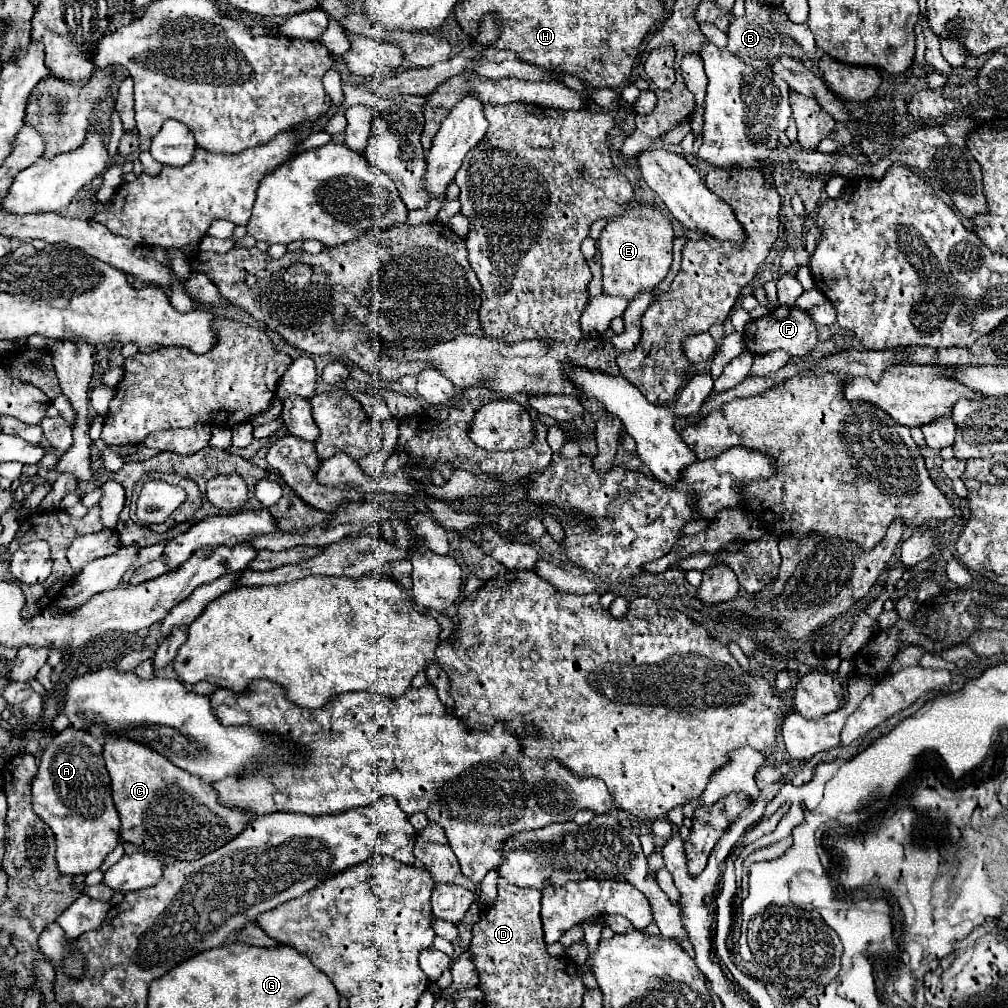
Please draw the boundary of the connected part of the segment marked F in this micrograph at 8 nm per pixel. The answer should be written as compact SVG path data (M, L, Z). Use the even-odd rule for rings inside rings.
M778 306L764 318L750 320L744 328L744 344L752 354L768 354L772 350L786 350L790 356L806 356L816 346L816 324L814 320L796 306Z

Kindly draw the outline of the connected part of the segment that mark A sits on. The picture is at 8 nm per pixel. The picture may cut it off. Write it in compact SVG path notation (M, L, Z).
M62 730L42 752L32 796L34 812L44 818L56 836L58 870L66 876L98 870L120 840L120 816L112 802L102 742L86 730Z

